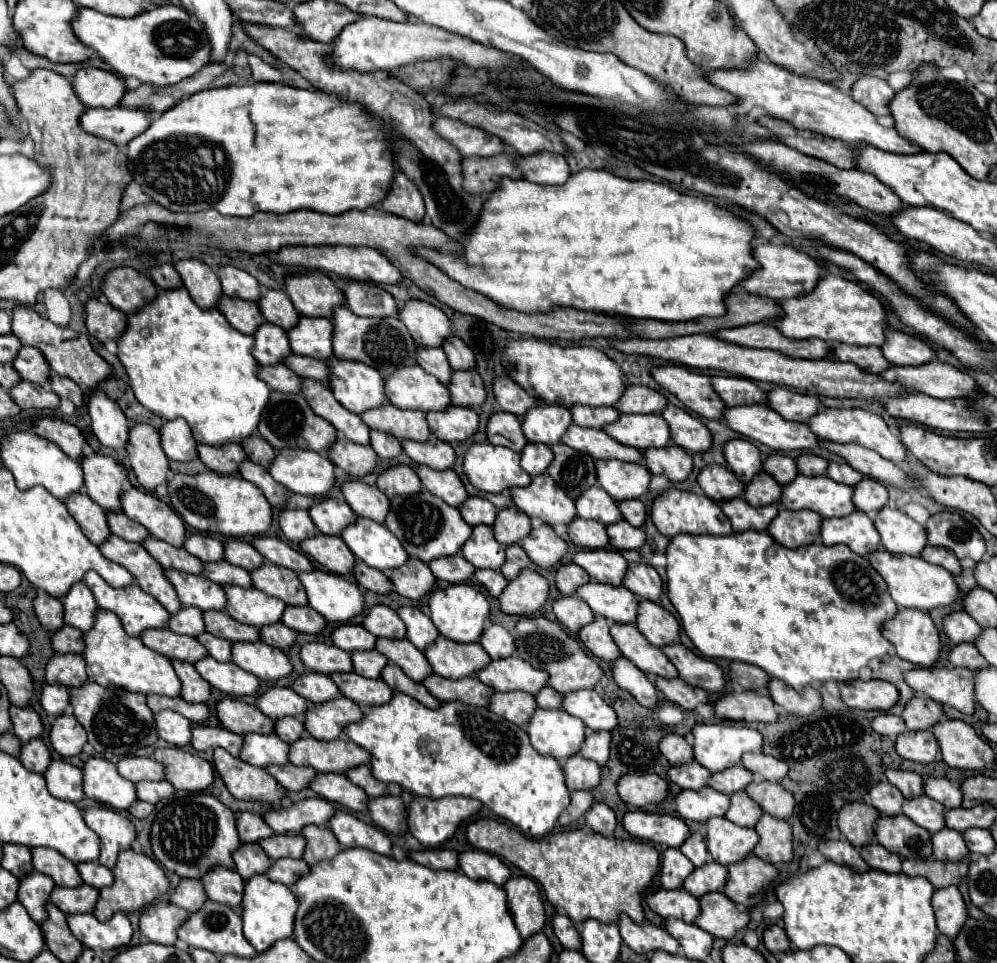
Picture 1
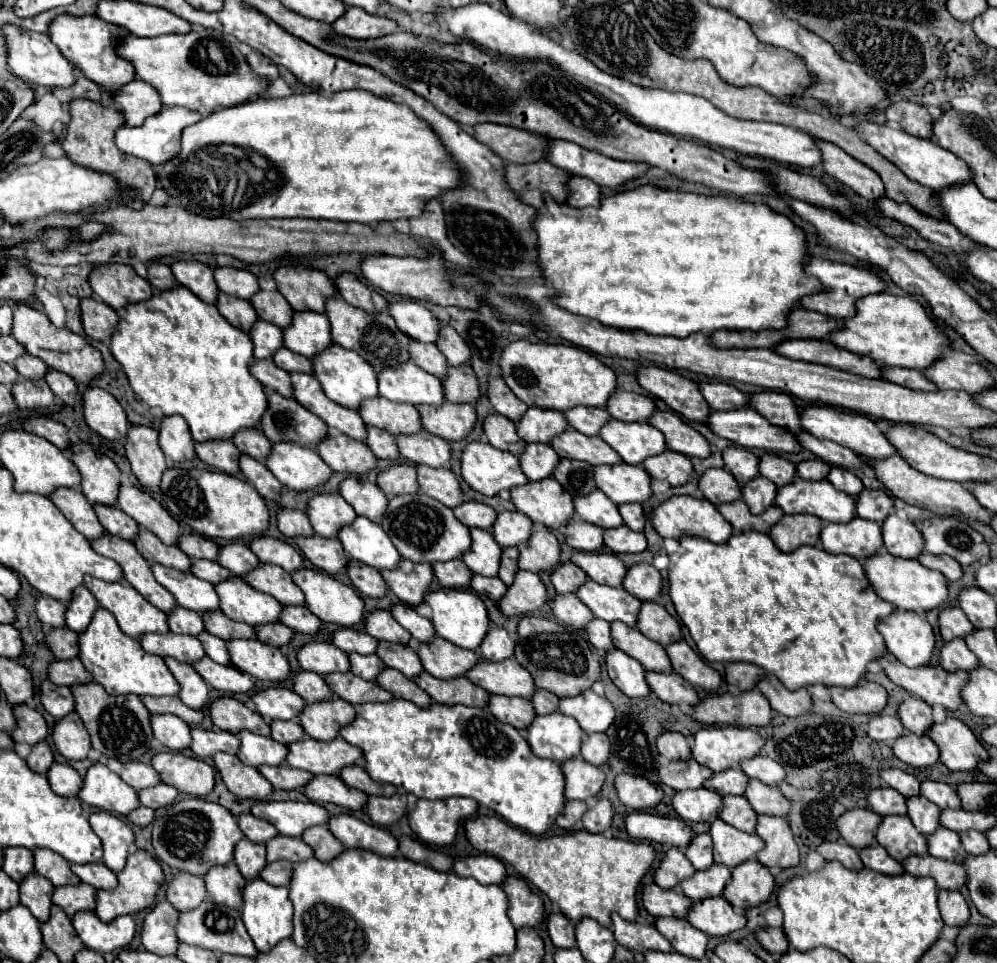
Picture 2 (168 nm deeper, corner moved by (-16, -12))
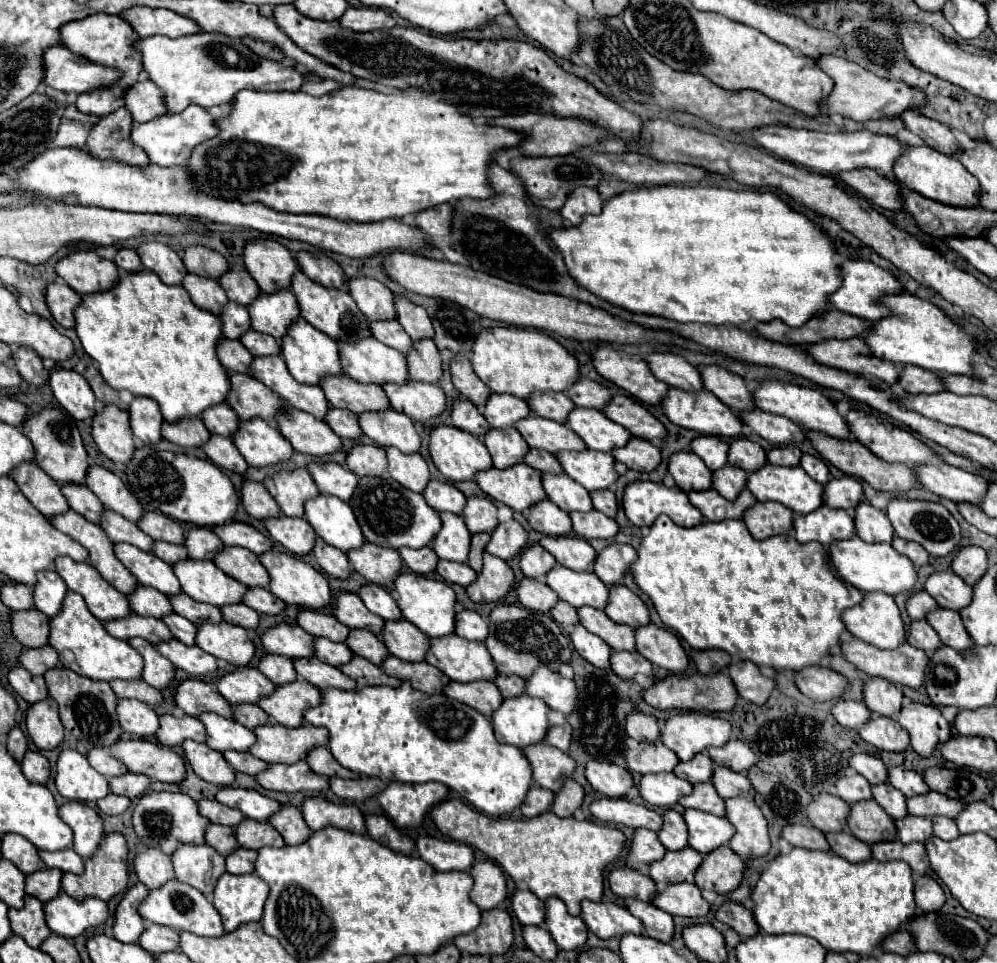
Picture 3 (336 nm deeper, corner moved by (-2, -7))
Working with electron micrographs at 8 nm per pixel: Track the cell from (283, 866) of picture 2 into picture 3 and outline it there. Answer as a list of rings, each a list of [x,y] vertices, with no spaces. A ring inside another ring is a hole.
[[[238,849],[232,855],[226,857],[226,871],[234,875],[244,875],[244,873],[254,873],[254,861],[258,857],[258,851],[250,849]]]

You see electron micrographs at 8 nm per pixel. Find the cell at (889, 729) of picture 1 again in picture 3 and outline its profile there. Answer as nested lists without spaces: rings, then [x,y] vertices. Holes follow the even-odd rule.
[[[840,699],[834,709],[832,715],[836,717],[836,721],[848,729],[860,729],[862,725],[866,725],[872,717],[872,711],[860,701],[844,701]]]

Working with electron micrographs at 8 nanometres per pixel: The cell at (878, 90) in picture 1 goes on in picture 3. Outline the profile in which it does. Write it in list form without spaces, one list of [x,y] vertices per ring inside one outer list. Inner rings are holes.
[[[914,109],[900,113],[898,119],[906,125],[906,129],[916,133],[926,145],[930,145],[932,149],[936,149],[940,153],[948,155],[948,153],[956,153],[960,149],[960,145],[956,143],[956,139],[952,137],[952,133],[946,125],[942,125],[934,119],[928,119]]]

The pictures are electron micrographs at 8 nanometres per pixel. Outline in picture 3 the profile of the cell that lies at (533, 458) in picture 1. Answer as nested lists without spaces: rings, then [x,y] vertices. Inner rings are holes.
[[[492,427],[490,433],[486,433],[484,443],[490,455],[494,457],[494,467],[498,469],[508,469],[508,467],[522,463],[526,451],[530,451],[530,447],[526,445],[518,429],[494,429]]]

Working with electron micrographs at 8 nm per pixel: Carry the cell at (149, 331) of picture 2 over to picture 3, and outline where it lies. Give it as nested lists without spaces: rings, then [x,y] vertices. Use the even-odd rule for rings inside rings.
[[[142,269],[134,275],[120,277],[118,285],[110,291],[82,297],[82,303],[76,307],[74,315],[76,333],[82,347],[100,365],[98,369],[106,383],[116,391],[126,389],[136,397],[154,399],[168,423],[200,417],[206,409],[226,403],[230,393],[230,377],[216,355],[218,343],[224,339],[222,321],[216,315],[198,309],[190,301],[184,287],[164,285],[158,275]]]

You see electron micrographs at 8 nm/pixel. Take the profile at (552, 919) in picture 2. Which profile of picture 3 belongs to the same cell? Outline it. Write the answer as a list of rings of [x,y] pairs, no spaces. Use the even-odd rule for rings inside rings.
[[[514,891],[512,895],[512,909],[522,925],[544,925],[546,921],[546,903],[540,901],[530,891]]]

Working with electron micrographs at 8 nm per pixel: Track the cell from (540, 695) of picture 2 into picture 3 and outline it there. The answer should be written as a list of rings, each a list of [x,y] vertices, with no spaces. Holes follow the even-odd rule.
[[[500,675],[500,677],[494,679],[494,683],[498,685],[500,693],[504,697],[508,697],[508,699],[518,697],[518,695],[524,693],[524,679],[520,679],[520,677],[504,677],[504,675]]]

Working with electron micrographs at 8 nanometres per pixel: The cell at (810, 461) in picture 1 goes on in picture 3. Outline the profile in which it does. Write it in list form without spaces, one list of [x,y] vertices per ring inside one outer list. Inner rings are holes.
[[[796,445],[776,447],[776,449],[768,451],[768,463],[778,465],[778,467],[798,467],[800,457],[802,457],[802,451]]]

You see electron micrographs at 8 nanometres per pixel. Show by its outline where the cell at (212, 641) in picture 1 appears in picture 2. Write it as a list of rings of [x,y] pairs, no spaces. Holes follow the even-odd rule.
[[[208,632],[198,634],[196,638],[202,642],[206,656],[210,656],[218,664],[230,664],[230,656],[228,656],[228,650],[226,650],[226,642],[222,638],[216,638],[216,636],[208,634]]]

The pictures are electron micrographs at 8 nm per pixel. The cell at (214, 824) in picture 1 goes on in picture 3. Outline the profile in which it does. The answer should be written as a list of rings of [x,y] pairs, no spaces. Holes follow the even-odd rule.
[[[168,791],[146,793],[134,807],[132,823],[134,823],[134,831],[142,845],[160,849],[166,855],[174,855],[178,845],[182,845],[182,843],[204,845],[206,827],[210,825],[210,821],[204,815],[200,815],[198,803],[192,797],[188,797],[186,793],[168,793]]]

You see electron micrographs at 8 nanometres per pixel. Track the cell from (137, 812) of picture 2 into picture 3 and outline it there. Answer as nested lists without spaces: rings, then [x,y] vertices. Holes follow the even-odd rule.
[[[110,793],[110,795],[106,795],[104,799],[98,801],[98,809],[106,815],[122,815],[128,809],[128,805],[130,805],[130,799],[118,797],[114,793]]]

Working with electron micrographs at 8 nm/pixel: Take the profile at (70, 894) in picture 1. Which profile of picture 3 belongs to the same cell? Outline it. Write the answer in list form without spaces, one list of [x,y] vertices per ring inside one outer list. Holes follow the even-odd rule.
[[[44,869],[26,875],[26,893],[38,897],[42,903],[48,903],[62,891],[62,875],[64,873],[60,869]]]

